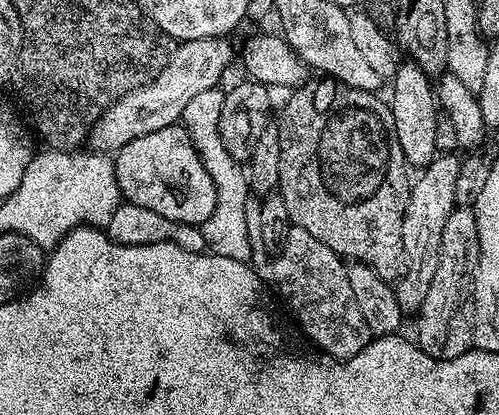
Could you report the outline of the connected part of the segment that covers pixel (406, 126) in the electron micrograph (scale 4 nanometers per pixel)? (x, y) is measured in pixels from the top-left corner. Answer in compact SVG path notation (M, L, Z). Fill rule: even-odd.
M411 59L401 60L396 74L390 78L392 85L392 118L394 131L398 135L398 147L402 147L402 155L409 166L423 167L437 156L436 140L441 140L438 131L438 102L433 78L422 71Z

